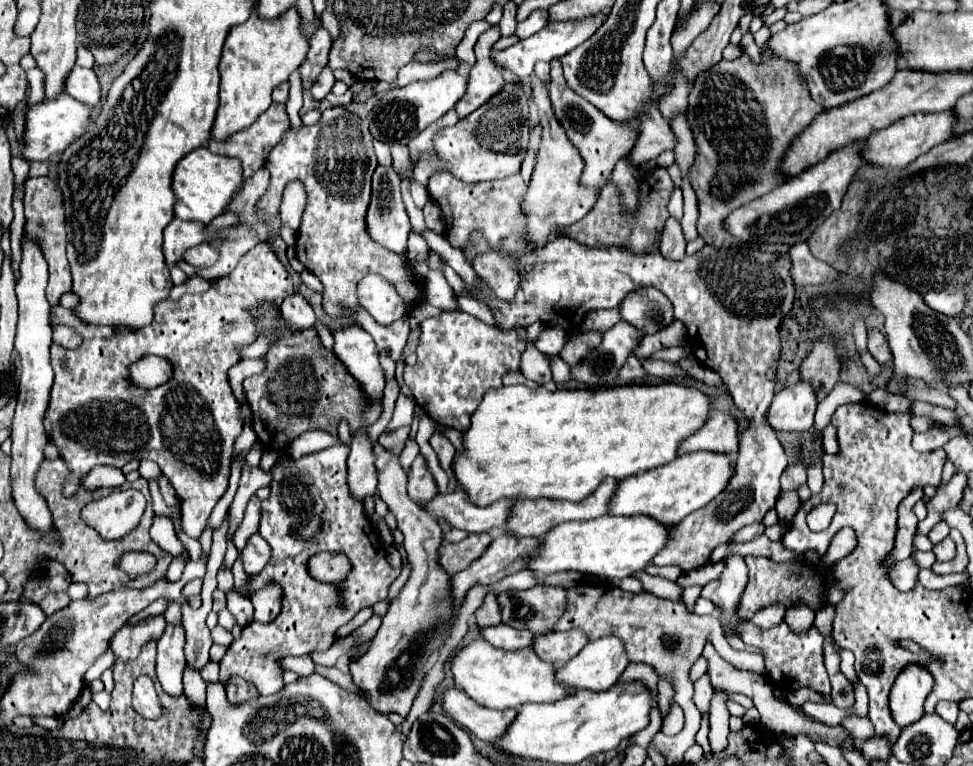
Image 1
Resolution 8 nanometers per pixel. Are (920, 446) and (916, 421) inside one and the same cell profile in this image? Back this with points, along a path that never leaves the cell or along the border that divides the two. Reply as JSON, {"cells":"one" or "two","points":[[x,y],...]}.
{"cells":"two","points":[[914,433],[923,433],[927,432],[927,430],[930,429],[944,429],[944,431],[951,432]]}

